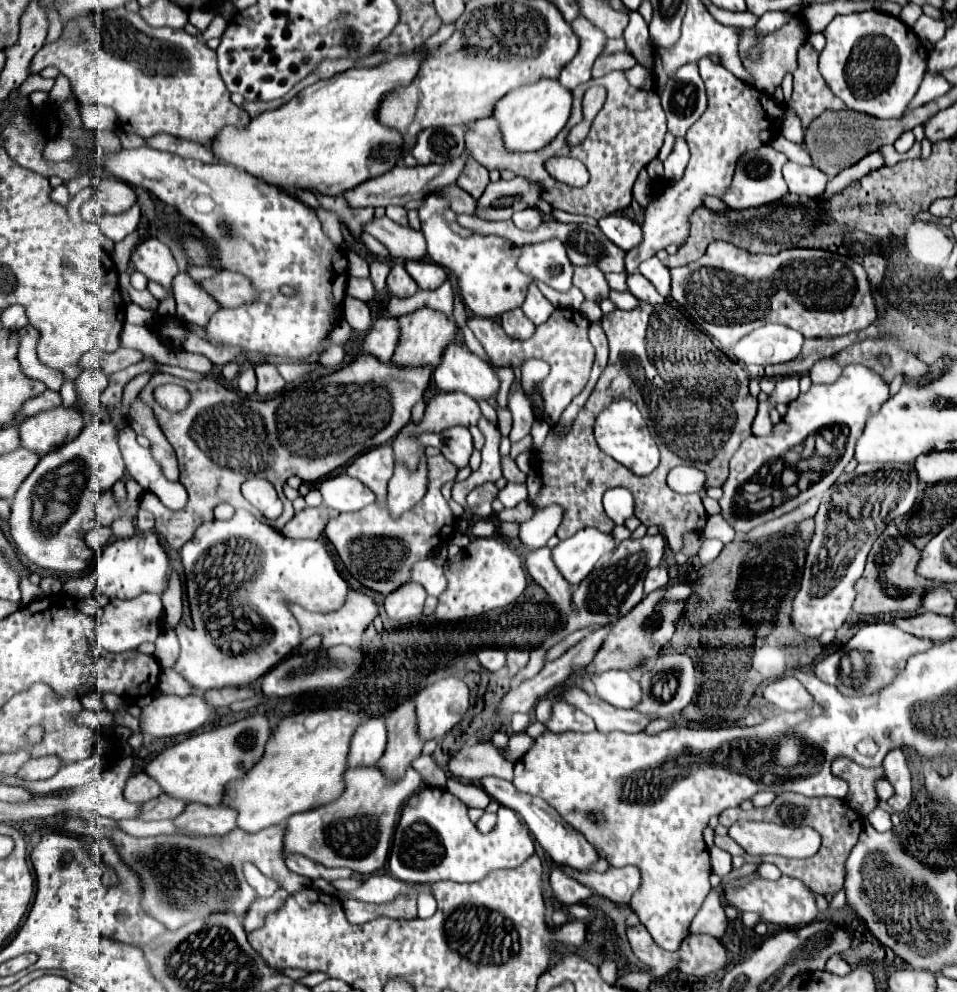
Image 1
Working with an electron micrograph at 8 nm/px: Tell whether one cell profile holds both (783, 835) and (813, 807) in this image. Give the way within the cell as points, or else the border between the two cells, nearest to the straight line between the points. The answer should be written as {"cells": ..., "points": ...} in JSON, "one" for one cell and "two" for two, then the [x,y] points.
{"cells":"two","points":[[747,821],[766,821],[766,823],[778,823],[780,825],[790,825],[790,827],[810,826],[821,835],[822,844],[817,854],[809,858]]}

